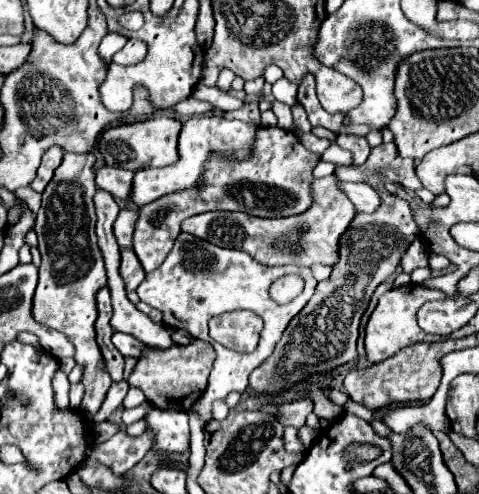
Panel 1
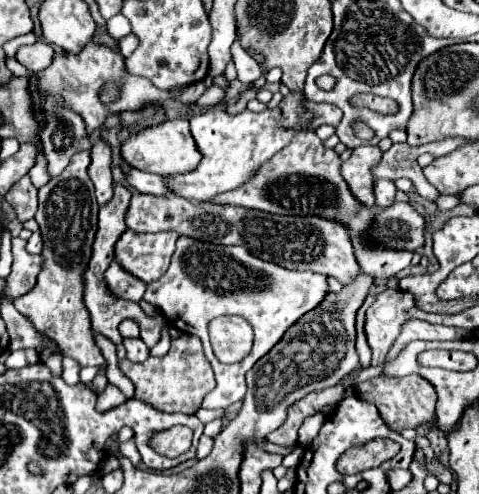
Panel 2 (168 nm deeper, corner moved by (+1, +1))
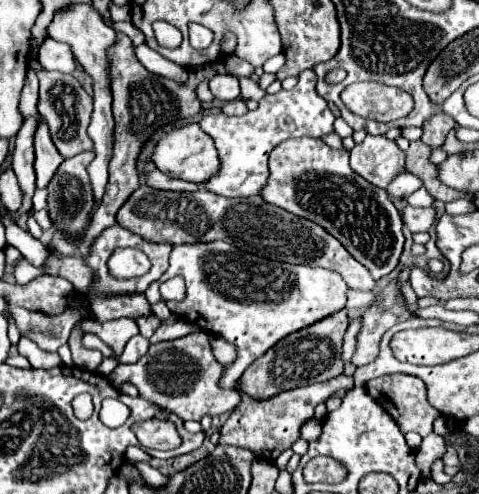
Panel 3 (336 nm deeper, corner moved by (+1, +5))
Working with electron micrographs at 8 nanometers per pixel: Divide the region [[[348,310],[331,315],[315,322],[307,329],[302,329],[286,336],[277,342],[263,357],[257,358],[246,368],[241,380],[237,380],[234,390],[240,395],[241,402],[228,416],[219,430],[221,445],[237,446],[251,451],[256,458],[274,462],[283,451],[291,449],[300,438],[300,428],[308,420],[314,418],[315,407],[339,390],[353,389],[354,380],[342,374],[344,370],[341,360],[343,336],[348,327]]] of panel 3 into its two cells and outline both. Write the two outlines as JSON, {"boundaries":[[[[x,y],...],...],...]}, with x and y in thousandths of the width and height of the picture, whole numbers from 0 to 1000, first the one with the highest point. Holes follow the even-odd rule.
{"boundaries":[[[[727,628],[658,652],[578,692],[549,723],[537,725],[505,759],[505,791],[532,808],[557,808],[585,791],[676,773],[710,761],[718,749],[712,729],[716,680],[727,662]]],[[[712,757],[676,773],[585,791],[585,798],[568,800],[557,808],[532,808],[507,796],[505,771],[495,769],[489,789],[501,800],[503,814],[459,864],[455,899],[511,907],[534,927],[568,937],[591,913],[608,909],[614,895],[624,891],[628,862],[656,846],[658,824],[668,814],[683,810],[708,789],[737,787],[737,783],[737,765]]]]}

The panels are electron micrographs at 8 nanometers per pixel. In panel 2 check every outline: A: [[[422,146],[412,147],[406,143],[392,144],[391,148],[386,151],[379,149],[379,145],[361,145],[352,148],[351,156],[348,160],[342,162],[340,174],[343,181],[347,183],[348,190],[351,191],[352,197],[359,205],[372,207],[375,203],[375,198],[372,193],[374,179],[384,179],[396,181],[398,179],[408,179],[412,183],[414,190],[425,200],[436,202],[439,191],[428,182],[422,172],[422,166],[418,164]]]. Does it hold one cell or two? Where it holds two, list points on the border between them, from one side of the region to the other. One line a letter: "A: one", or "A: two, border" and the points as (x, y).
A: two, border (384, 151), (379, 161), (371, 169), (374, 178)

